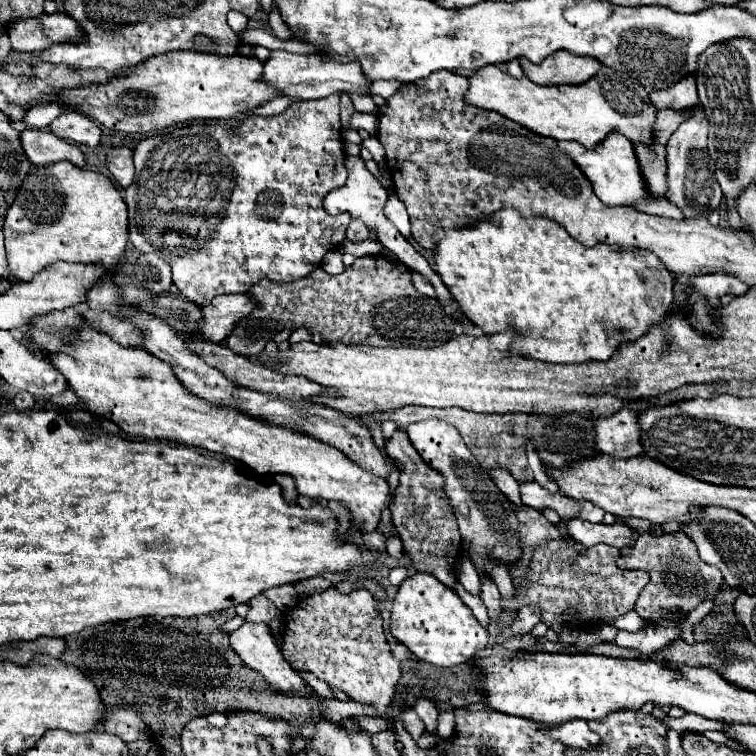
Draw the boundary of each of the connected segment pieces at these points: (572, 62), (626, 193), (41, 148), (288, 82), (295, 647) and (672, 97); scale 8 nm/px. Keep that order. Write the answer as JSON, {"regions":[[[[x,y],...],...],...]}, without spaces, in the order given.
{"regions":[[[[565,49],[555,51],[551,57],[547,57],[541,63],[531,61],[519,61],[523,67],[523,73],[539,83],[539,85],[579,85],[591,79],[601,63],[593,57],[579,57],[573,53],[567,53]]],[[[611,133],[597,149],[585,149],[579,143],[571,141],[561,141],[559,149],[569,153],[573,161],[581,167],[581,171],[587,175],[587,179],[593,185],[593,191],[597,197],[607,205],[607,207],[633,207],[639,201],[649,201],[653,199],[647,187],[647,181],[641,173],[639,159],[635,157],[635,147],[627,137],[619,133]]],[[[41,129],[21,131],[21,145],[33,165],[49,165],[57,161],[71,161],[77,167],[85,165],[85,157],[77,145],[71,145],[53,133]]],[[[271,51],[269,59],[265,61],[263,77],[279,89],[281,95],[295,97],[299,101],[307,99],[321,99],[335,93],[355,93],[355,95],[369,95],[373,81],[363,77],[363,69],[359,63],[341,63],[335,57],[327,57],[321,53],[313,55],[293,55],[287,51]]],[[[329,587],[323,593],[305,597],[305,603],[285,613],[285,633],[283,633],[281,651],[293,669],[313,673],[317,679],[325,681],[331,689],[339,689],[347,693],[353,701],[373,707],[381,719],[392,720],[391,701],[401,671],[399,671],[399,661],[395,661],[389,653],[391,645],[387,643],[387,637],[381,627],[381,617],[375,611],[375,601],[369,591],[355,589],[353,593],[343,595],[335,587]]],[[[683,77],[683,81],[677,81],[675,85],[661,91],[653,91],[649,97],[653,105],[657,105],[657,109],[665,107],[683,109],[683,107],[695,107],[695,103],[699,103],[695,77]]]]}

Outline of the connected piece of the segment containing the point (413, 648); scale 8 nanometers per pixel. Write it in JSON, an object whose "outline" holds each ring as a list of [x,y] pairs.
{"outline":[[[415,573],[399,585],[391,607],[391,633],[417,659],[437,667],[457,667],[489,645],[489,633],[459,595],[427,573]]]}

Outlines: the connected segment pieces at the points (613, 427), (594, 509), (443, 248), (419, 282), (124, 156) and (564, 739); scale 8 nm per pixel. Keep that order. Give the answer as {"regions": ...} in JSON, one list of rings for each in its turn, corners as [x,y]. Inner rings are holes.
{"regions":[[[[621,409],[607,419],[595,419],[595,449],[601,453],[609,453],[615,457],[635,457],[639,455],[639,425],[637,415],[631,409]]],[[[591,501],[589,503],[581,503],[581,511],[579,511],[579,517],[581,519],[587,519],[587,521],[591,521],[591,523],[601,523],[603,521],[603,511],[597,507],[597,505],[591,505]]],[[[515,209],[495,211],[489,217],[485,217],[483,221],[477,221],[475,225],[469,225],[467,229],[439,229],[435,233],[433,259],[435,259],[437,273],[441,275],[443,283],[451,289],[451,293],[457,299],[457,303],[461,305],[463,313],[477,327],[481,327],[487,335],[501,333],[505,329],[519,329],[519,331],[523,331],[523,339],[517,341],[511,347],[511,351],[535,357],[539,361],[549,361],[549,363],[605,361],[605,359],[609,359],[613,355],[613,351],[619,347],[621,341],[629,341],[629,339],[641,337],[643,333],[647,333],[647,329],[651,325],[663,321],[663,317],[673,307],[673,275],[665,269],[663,263],[659,263],[659,257],[655,257],[655,253],[651,253],[647,249],[639,249],[639,247],[617,247],[617,245],[607,245],[607,243],[597,243],[593,247],[585,247],[577,239],[567,235],[567,231],[559,223],[555,223],[555,221],[551,221],[547,217],[523,217]]],[[[413,273],[413,285],[415,285],[415,289],[417,289],[419,293],[423,293],[423,295],[427,295],[427,297],[435,297],[435,289],[433,289],[433,285],[431,285],[423,275]]],[[[113,147],[107,151],[107,167],[109,173],[117,179],[117,183],[125,189],[133,181],[133,157],[131,149],[127,147]]],[[[565,721],[565,725],[551,725],[551,737],[571,747],[591,747],[597,743],[597,735],[589,731],[585,721]]]]}

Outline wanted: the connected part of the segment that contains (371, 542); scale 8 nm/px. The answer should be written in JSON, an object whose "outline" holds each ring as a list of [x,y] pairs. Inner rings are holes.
{"outline":[[[379,531],[363,533],[363,541],[365,541],[365,547],[371,553],[375,553],[375,555],[383,555],[385,553],[385,537]]]}

